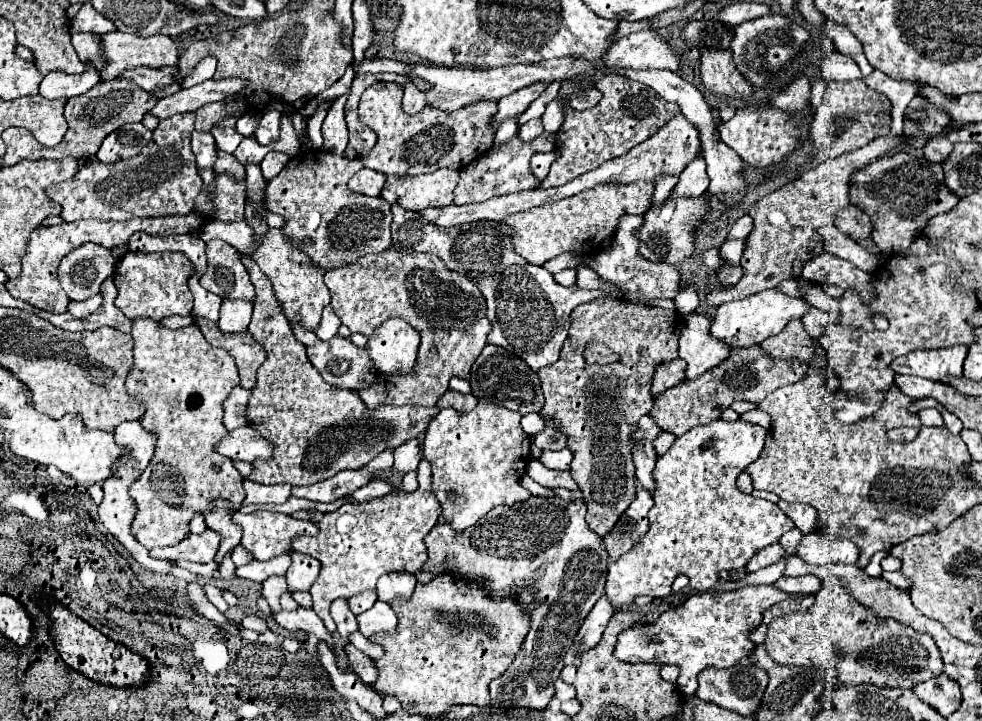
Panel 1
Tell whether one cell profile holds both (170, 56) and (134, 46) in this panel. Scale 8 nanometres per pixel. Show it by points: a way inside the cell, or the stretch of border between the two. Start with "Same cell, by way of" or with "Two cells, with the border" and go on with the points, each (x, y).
Same cell, by way of (170, 54)

